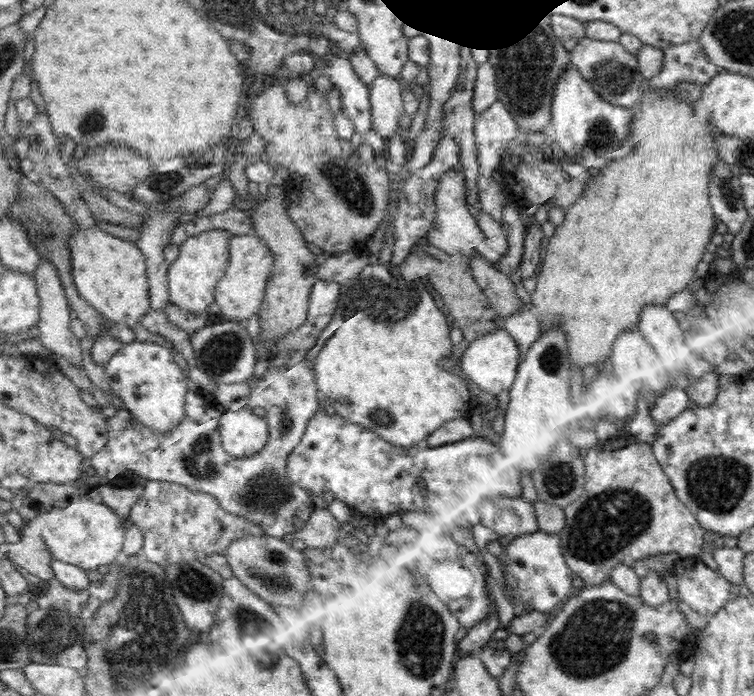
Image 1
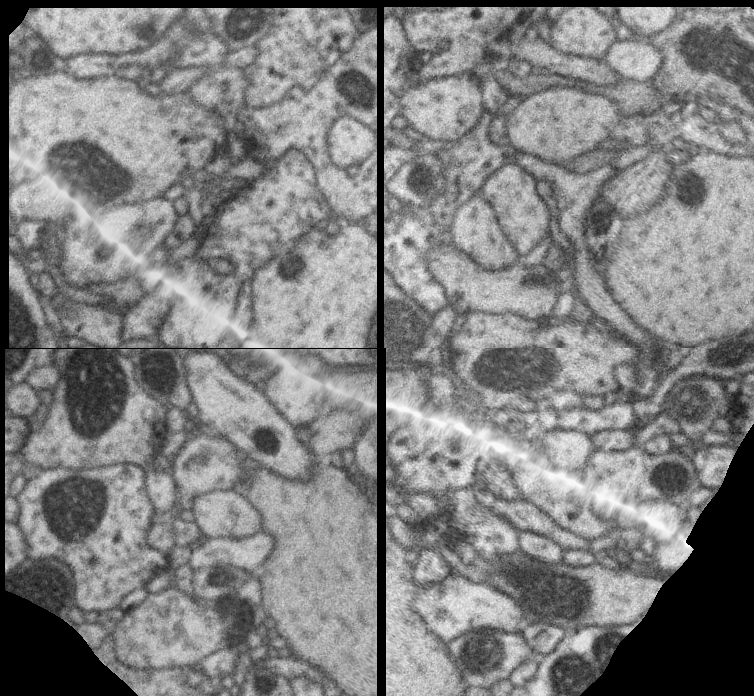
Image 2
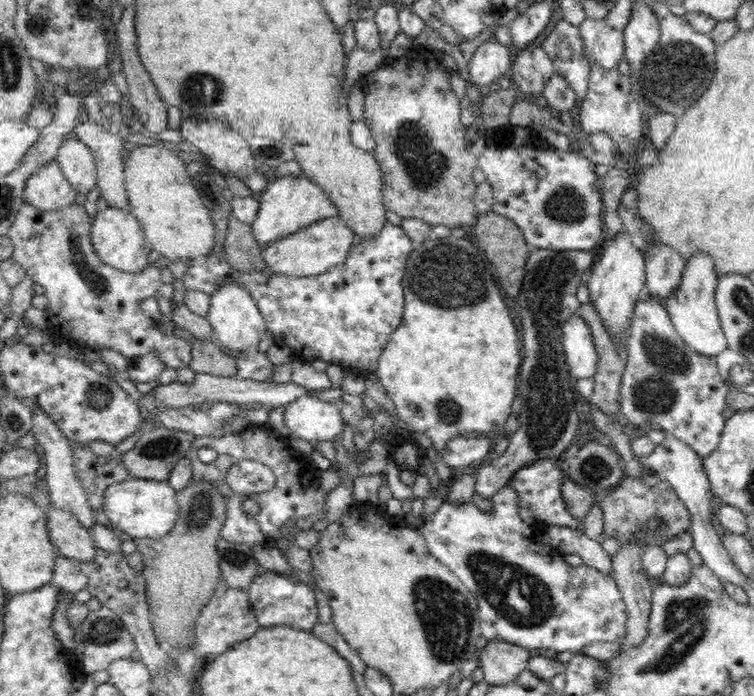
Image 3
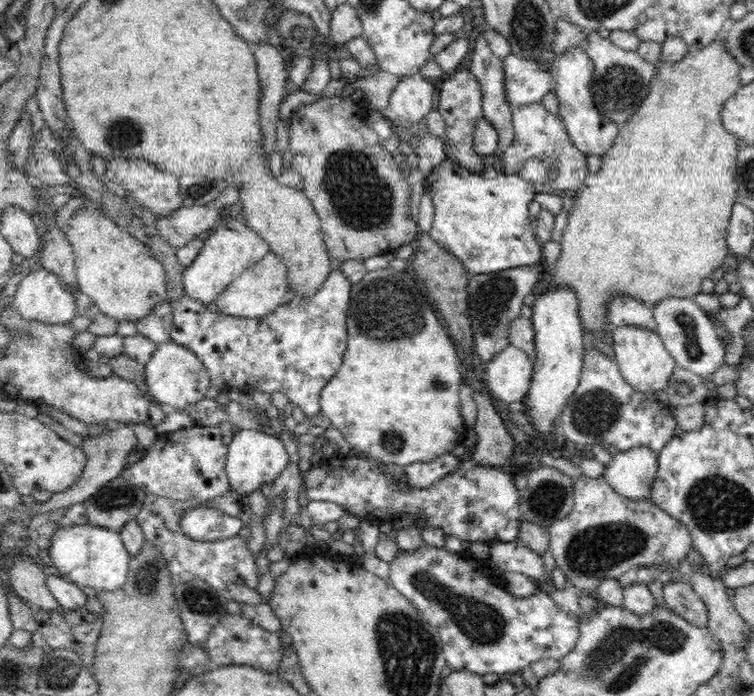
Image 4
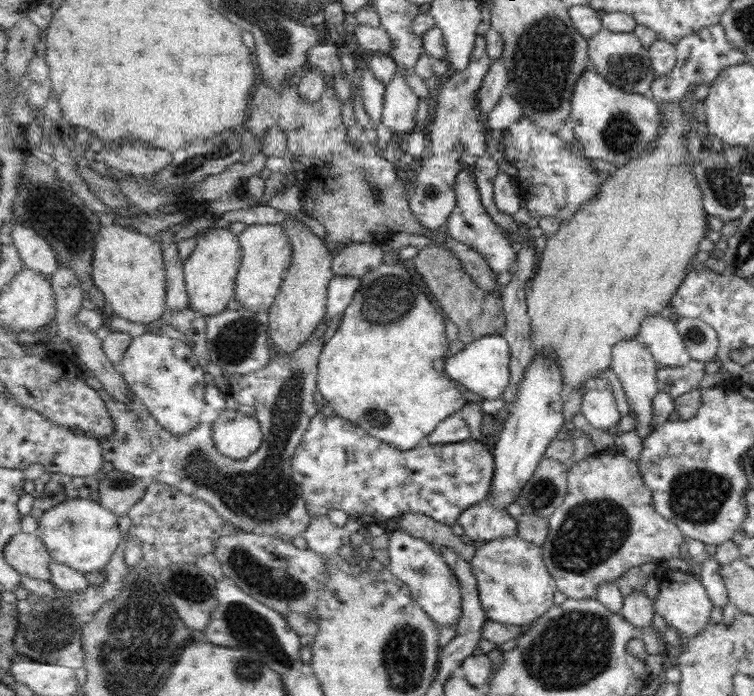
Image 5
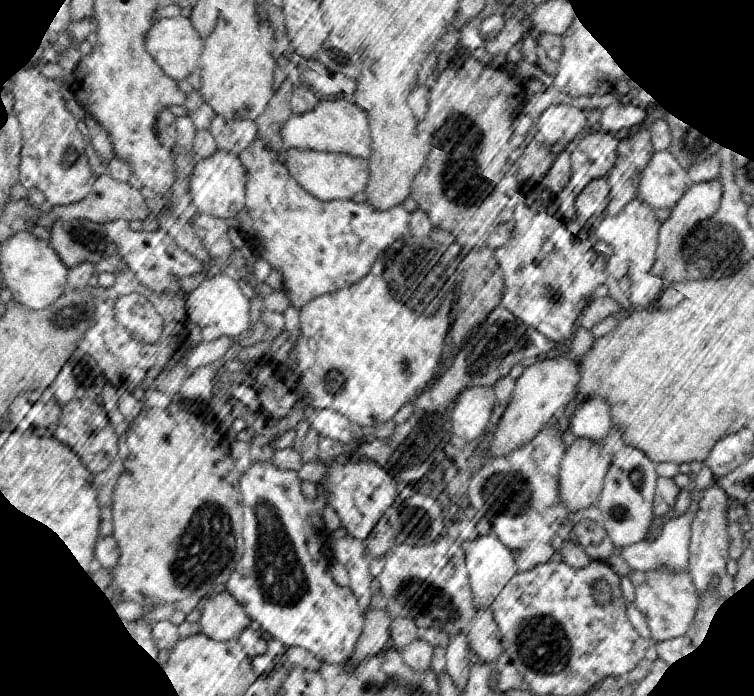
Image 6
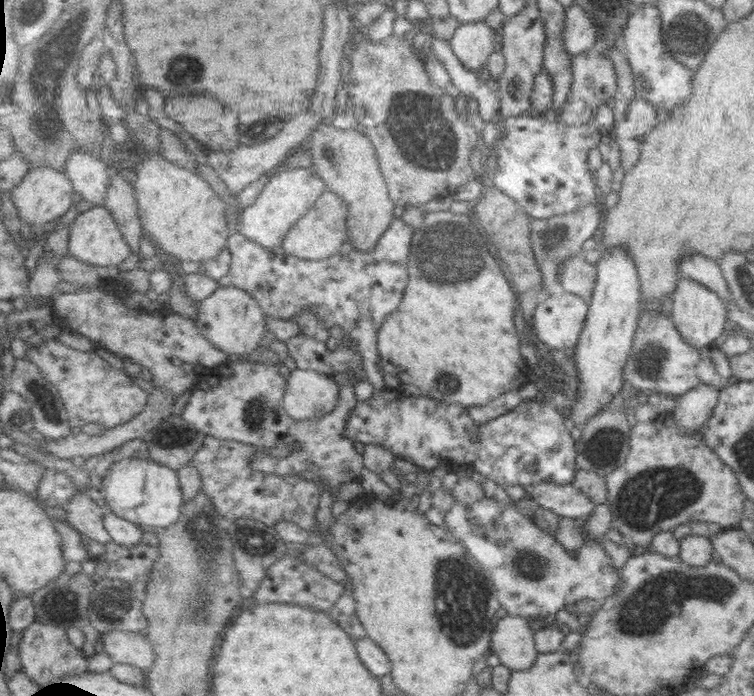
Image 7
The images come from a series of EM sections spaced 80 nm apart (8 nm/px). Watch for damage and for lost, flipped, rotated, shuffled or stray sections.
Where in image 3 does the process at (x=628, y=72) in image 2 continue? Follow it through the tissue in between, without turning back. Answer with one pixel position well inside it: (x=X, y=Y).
(x=79, y=163)

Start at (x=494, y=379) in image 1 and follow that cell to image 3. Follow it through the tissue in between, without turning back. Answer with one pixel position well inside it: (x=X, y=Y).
(x=579, y=344)

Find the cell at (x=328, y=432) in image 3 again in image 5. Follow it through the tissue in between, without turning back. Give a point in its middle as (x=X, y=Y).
(x=238, y=435)

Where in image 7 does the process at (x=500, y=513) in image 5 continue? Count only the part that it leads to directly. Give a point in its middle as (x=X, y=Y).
(x=570, y=501)

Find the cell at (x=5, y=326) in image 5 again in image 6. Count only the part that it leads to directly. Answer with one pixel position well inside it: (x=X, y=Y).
(x=173, y=43)

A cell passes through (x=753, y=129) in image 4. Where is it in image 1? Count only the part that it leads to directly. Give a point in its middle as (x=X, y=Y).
(x=752, y=100)

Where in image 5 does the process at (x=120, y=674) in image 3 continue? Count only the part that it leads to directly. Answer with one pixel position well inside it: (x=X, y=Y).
(x=49, y=681)

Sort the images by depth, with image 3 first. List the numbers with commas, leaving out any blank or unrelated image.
3, 6, 4, 7, 2, 1, 5

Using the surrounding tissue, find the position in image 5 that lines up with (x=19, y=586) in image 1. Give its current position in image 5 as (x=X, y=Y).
(x=17, y=587)

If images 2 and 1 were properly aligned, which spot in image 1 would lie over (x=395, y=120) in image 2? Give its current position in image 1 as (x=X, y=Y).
(x=187, y=411)

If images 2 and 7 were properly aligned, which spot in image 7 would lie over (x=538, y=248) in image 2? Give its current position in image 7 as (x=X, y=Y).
(x=304, y=175)

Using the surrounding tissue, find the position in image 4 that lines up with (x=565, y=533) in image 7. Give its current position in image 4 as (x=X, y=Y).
(x=511, y=589)

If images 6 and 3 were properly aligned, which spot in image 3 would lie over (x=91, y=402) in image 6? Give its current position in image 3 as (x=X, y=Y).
(x=264, y=576)

